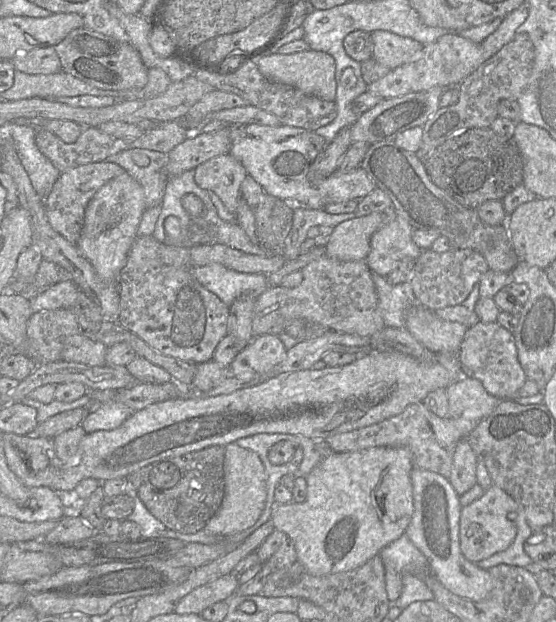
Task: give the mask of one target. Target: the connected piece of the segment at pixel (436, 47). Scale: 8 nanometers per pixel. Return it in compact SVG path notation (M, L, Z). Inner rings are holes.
M455 33L444 34L436 41L423 46L417 59L391 70L383 78L367 85L367 91L388 99L433 87L457 87L487 60L484 58L481 44Z

